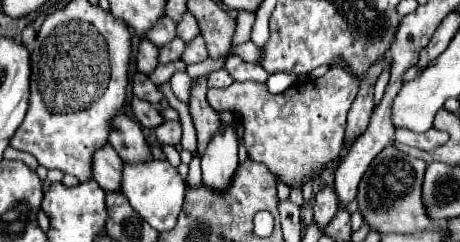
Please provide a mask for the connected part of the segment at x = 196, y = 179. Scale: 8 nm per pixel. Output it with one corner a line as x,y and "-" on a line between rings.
197,152
197,155
192,159
192,163
190,163
190,175
188,175
188,183
190,183
192,187
198,187
198,185
202,185
200,158
201,156

